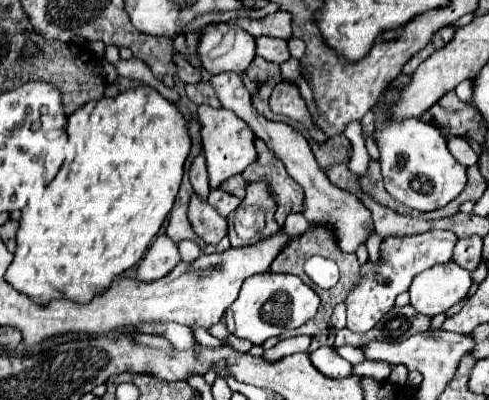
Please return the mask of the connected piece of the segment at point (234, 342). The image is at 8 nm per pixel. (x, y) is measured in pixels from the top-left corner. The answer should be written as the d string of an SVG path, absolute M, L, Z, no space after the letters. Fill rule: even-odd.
M232 334L231 336L229 336L229 338L226 338L225 340L222 340L222 341L223 341L223 344L230 345L236 351L239 351L242 353L247 353L250 350L250 348L253 346L253 344L248 340L237 338Z

